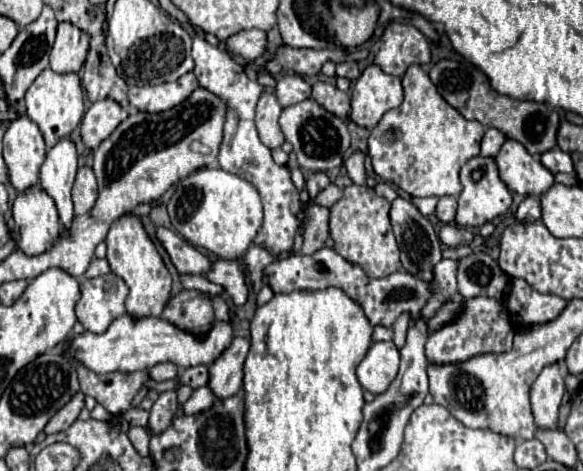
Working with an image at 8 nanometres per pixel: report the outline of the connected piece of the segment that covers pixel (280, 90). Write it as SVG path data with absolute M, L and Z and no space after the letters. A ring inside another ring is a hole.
M288 74L282 76L276 84L276 98L280 106L292 106L310 96L310 84L298 76L298 74Z

